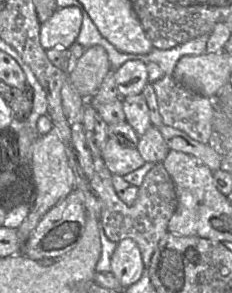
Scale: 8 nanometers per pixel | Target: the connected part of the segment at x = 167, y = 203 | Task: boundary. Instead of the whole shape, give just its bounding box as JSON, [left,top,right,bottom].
[90,157,178,268]

